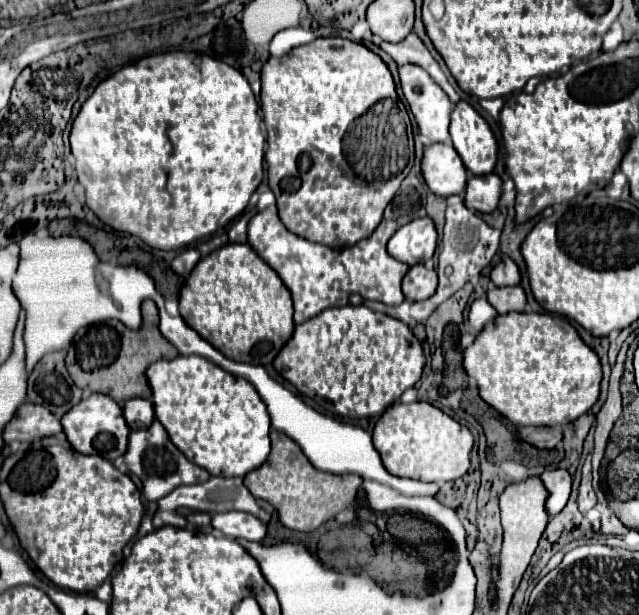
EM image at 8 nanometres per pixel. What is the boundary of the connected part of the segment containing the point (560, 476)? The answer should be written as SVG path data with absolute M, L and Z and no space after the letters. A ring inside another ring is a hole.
M554 469L554 471L544 471L540 475L540 479L542 479L544 489L548 493L544 507L546 507L548 515L554 517L564 509L564 505L566 505L566 501L570 497L572 477L570 477L570 473L566 469Z

